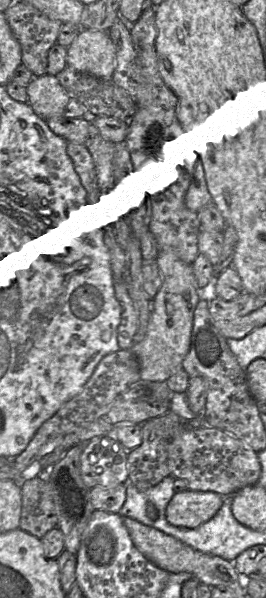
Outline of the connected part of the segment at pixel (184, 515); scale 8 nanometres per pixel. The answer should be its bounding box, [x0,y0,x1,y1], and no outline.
[166,491,223,529]

